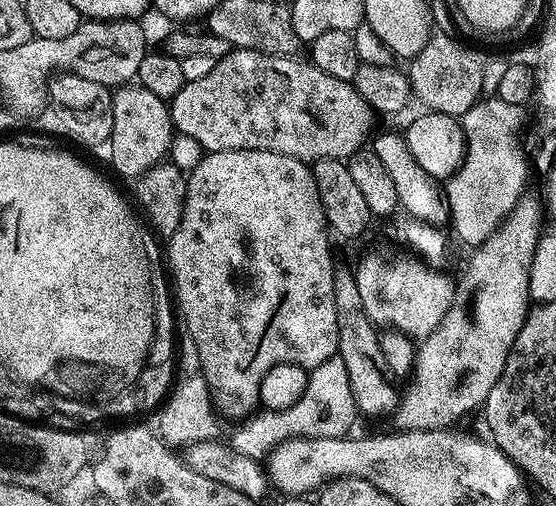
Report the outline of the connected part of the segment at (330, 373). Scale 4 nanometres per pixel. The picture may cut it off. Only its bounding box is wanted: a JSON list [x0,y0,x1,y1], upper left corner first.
[230,356,357,460]

